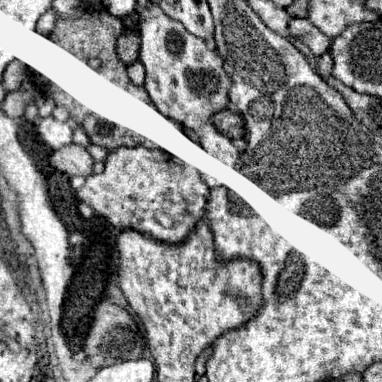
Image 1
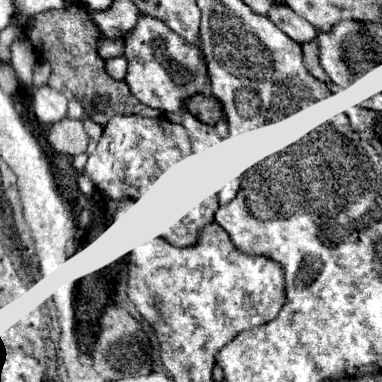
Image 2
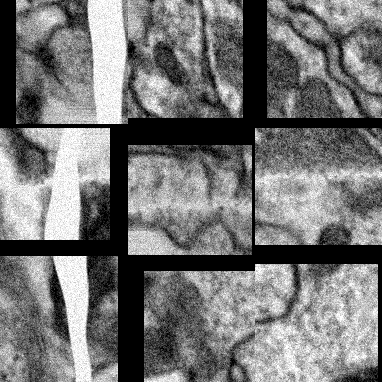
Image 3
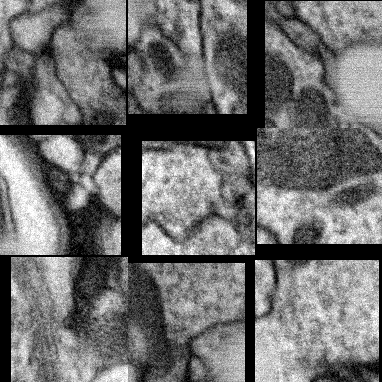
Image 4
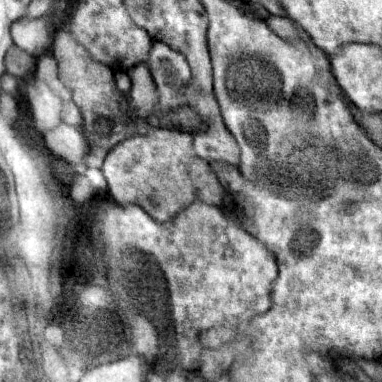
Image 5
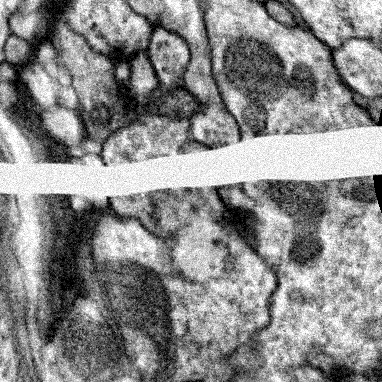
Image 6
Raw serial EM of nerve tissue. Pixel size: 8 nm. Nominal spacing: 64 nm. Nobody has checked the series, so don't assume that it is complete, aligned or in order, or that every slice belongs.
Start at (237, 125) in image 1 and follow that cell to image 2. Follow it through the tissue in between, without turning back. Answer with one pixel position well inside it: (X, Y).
(207, 109)

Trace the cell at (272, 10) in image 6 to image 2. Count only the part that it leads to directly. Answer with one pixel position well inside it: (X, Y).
(297, 28)

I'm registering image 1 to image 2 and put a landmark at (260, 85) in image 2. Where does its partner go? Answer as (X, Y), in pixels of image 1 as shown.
(272, 96)

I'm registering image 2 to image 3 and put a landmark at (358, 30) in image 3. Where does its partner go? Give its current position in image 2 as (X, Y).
(338, 28)

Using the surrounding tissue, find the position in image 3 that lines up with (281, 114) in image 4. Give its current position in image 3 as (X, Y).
(289, 103)

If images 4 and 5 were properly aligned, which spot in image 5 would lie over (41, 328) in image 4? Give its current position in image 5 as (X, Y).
(31, 326)

